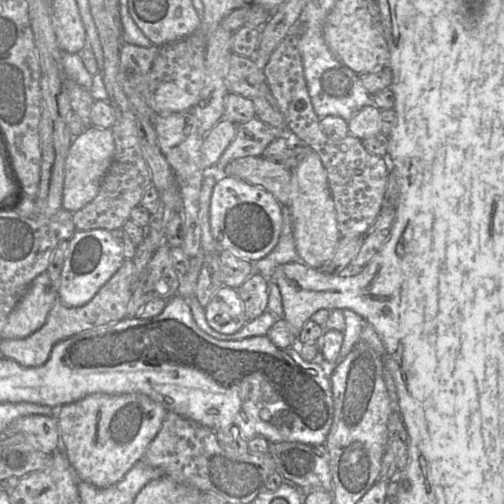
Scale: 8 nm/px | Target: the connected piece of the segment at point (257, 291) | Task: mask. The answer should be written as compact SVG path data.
M257 271L246 279L237 292L244 305L246 322L268 310L269 280Z

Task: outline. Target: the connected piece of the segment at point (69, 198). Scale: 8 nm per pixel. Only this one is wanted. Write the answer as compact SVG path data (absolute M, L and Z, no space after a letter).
M91 125L73 138L65 162L62 208L76 212L96 197L112 163L114 152L115 143L111 128Z

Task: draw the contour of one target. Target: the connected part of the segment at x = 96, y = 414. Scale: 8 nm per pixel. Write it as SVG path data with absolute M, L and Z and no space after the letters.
M141 393L88 395L76 402L62 405L56 410L60 451L68 459L79 481L91 483L99 488L112 486L123 479L126 473L143 459L168 413L160 403Z

